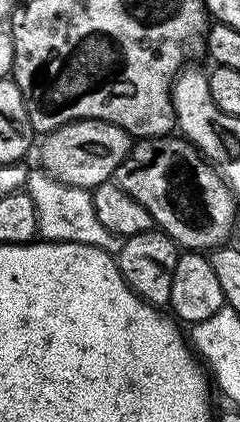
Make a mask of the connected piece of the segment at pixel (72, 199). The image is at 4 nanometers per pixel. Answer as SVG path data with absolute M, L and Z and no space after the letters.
M35 167L28 172L25 192L33 199L39 224L37 233L42 240L76 241L108 251L116 248L116 238L105 227L101 227L101 219L97 219L91 198L92 190L61 183L43 172L42 168Z

